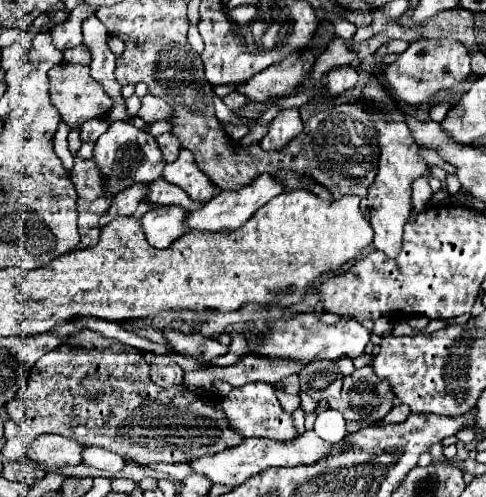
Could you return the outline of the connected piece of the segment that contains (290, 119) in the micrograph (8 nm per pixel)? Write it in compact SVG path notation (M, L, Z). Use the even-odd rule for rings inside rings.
M285 109L271 121L271 129L261 139L259 145L263 149L279 151L279 149L285 147L285 143L295 139L295 135L301 133L301 131L303 131L303 123L301 123L301 117L299 117L299 109Z

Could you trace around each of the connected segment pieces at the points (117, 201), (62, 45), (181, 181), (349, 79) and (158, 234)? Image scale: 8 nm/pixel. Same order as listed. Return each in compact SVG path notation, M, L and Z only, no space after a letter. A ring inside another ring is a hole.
M135 185L135 187L125 189L123 193L115 195L111 207L109 207L109 209L101 215L101 219L99 219L99 229L105 227L105 223L111 223L111 221L117 219L117 217L133 215L133 211L137 209L137 205L139 205L139 203L143 201L143 197L145 197L145 187L147 187L147 185Z
M79 5L73 9L71 17L65 23L59 23L53 31L51 31L51 39L59 49L69 49L69 47L77 47L83 43L83 35L81 35L81 23L91 15L91 11L85 5Z
M181 149L181 153L179 153L175 163L165 165L163 177L169 183L181 187L193 201L207 203L207 201L211 201L217 195L217 189L207 179L207 175L203 175L199 171L191 151L187 151L187 149Z
M335 67L327 73L329 83L327 83L327 97L337 99L345 91L353 89L358 80L358 70L354 67Z
M157 205L141 217L145 239L155 249L167 249L185 233L185 209L175 205Z

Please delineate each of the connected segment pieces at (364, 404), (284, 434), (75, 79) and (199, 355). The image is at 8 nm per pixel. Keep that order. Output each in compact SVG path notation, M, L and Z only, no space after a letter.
M367 365L367 367L355 369L351 375L345 377L341 399L329 399L329 407L341 411L347 421L371 421L371 423L379 423L391 411L393 397L395 395L391 393L389 383L383 381L383 379L379 379L373 373L373 369Z
M247 383L221 397L221 401L215 401L215 407L221 407L225 419L229 421L229 427L233 427L233 431L237 431L241 437L267 437L285 443L295 439L295 427L291 413L283 411L277 403L277 395L273 389L275 387L271 383Z
M61 61L49 71L49 97L51 97L51 103L57 107L61 119L71 129L81 127L87 119L107 115L112 107L111 99L101 91L99 83L91 79L87 65L75 65L69 61Z
M165 329L163 335L169 339L169 345L173 347L173 351L177 355L183 355L183 357L189 357L189 359L193 357L193 359L211 361L211 359L215 359L215 357L219 357L223 353L223 351L217 349L219 347L217 341L201 337L197 333L185 335L185 333L179 333L179 331L173 331L173 329Z

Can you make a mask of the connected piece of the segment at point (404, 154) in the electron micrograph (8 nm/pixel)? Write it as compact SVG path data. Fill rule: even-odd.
M375 77L367 81L361 91L359 103L363 105L363 109L367 111L367 115L371 115L371 121L375 123L375 129L379 135L377 141L381 149L379 171L377 171L375 181L369 187L367 197L361 199L361 211L367 215L375 231L375 239L373 239L375 249L383 251L387 257L397 257L401 251L401 243L403 243L403 227L411 215L411 183L417 177L423 177L429 167L421 155L421 147L413 139L403 119L403 113L397 109L397 103L387 93L383 83L379 83Z

